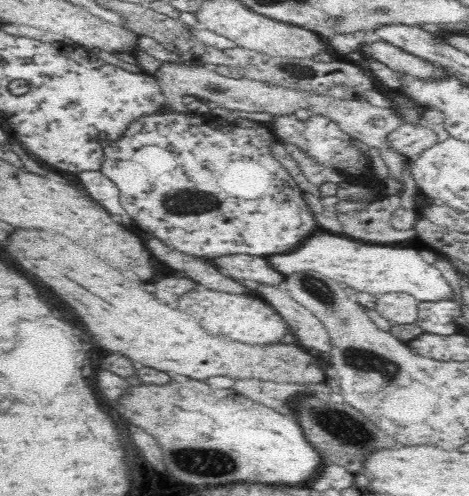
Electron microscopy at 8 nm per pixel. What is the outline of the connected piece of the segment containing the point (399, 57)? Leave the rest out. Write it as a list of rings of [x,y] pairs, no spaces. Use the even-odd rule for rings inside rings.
[[[371,36],[359,45],[358,51],[367,60],[383,63],[396,74],[409,75],[417,80],[443,79],[452,72]]]

